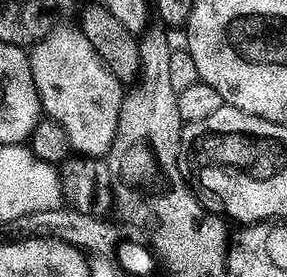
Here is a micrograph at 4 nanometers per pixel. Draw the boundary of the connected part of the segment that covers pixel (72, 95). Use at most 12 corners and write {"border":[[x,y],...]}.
{"border":[[75,24],[28,53],[45,118],[103,158],[125,86]]}

